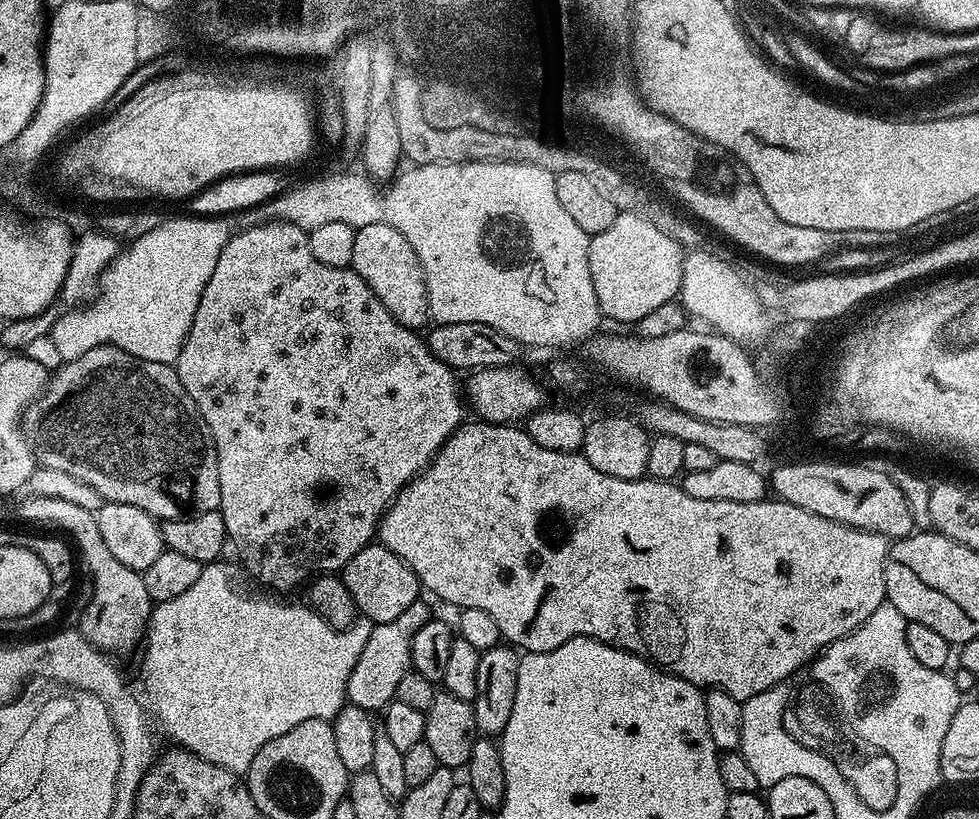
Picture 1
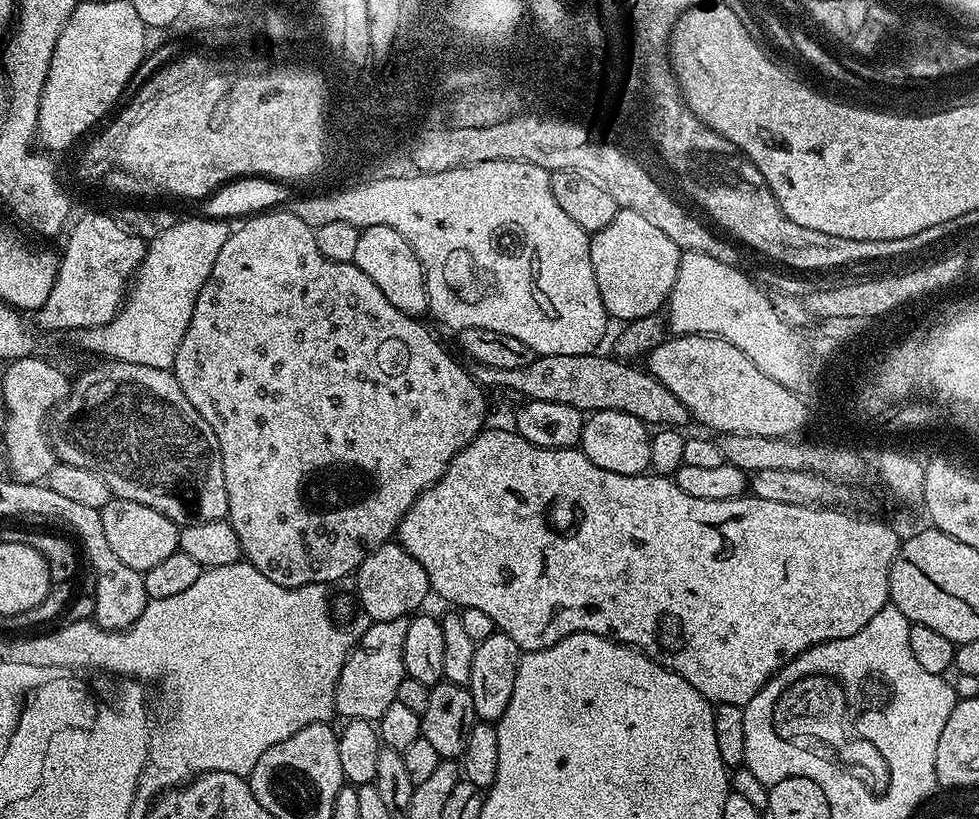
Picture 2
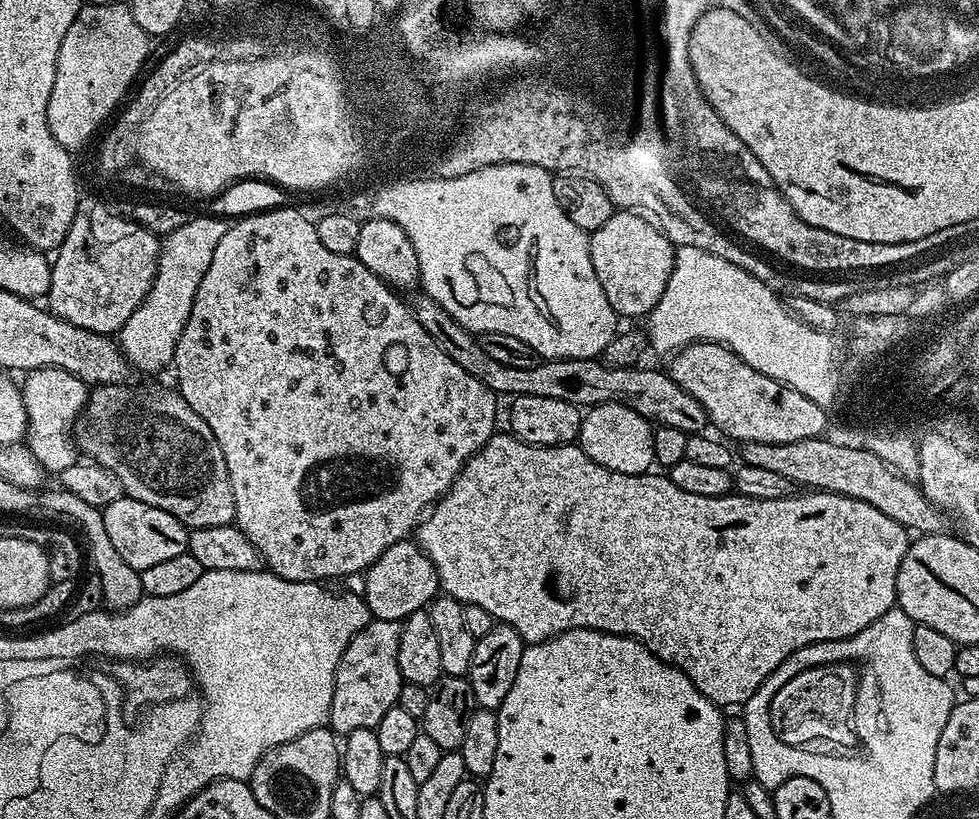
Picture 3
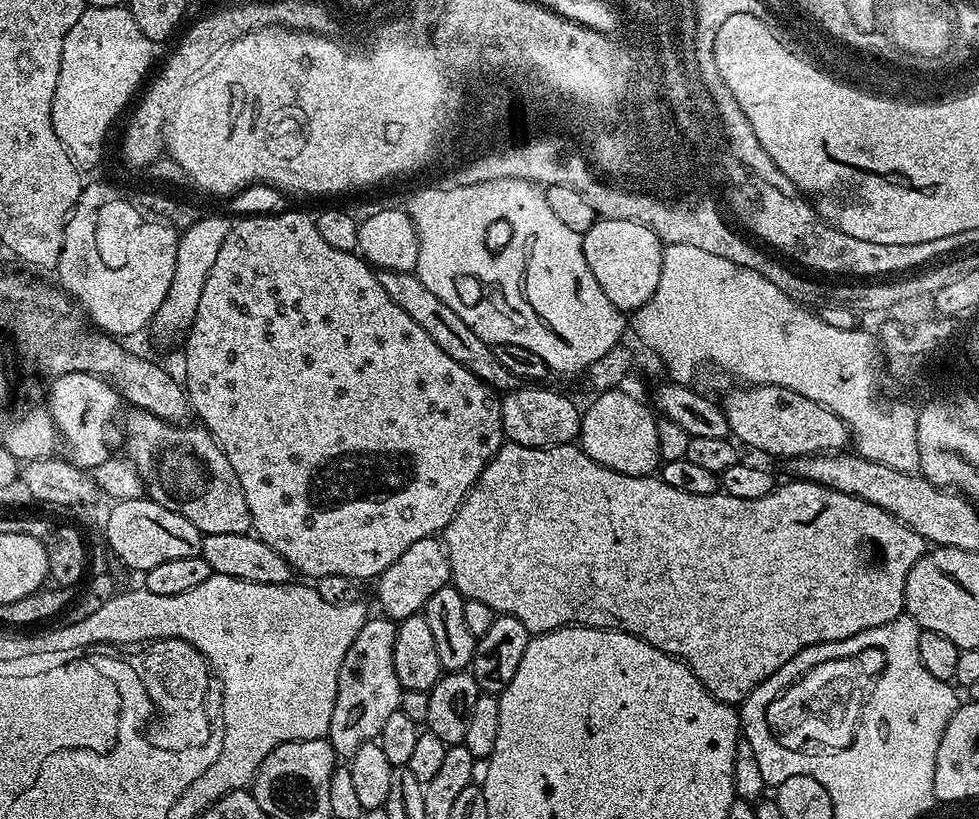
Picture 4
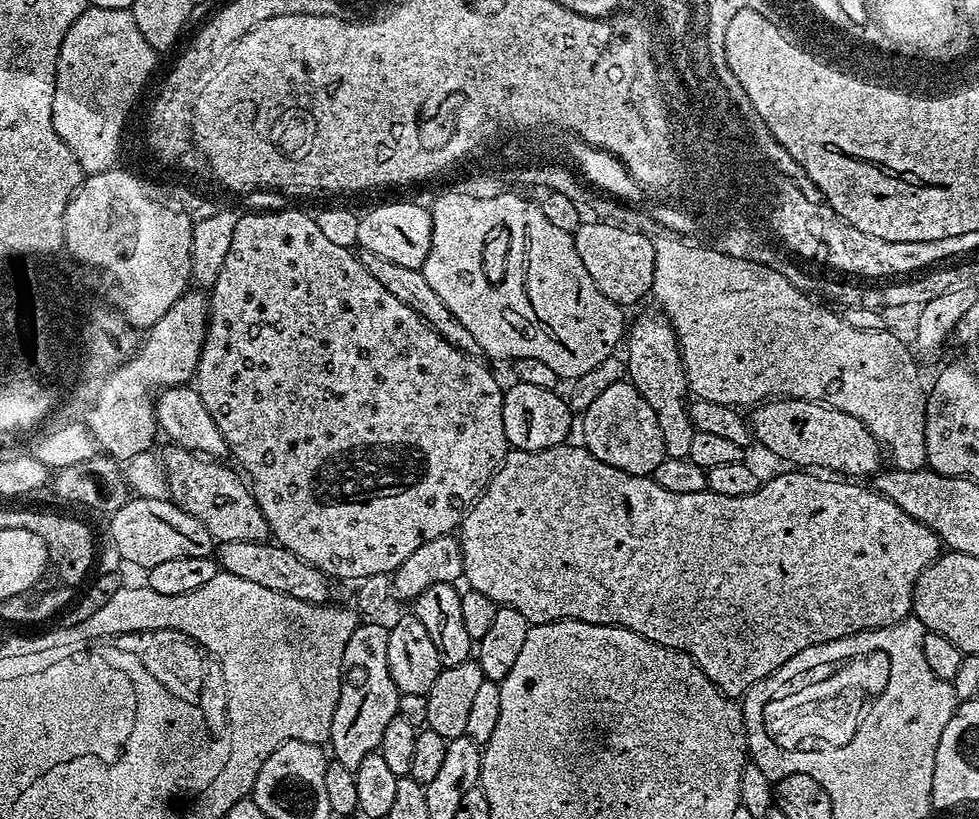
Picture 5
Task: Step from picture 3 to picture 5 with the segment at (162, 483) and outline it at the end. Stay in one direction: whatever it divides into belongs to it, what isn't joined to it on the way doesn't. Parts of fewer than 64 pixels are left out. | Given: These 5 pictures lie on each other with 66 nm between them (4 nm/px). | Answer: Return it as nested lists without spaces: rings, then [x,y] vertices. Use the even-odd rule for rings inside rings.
[[[173,447],[171,451],[172,457],[163,461],[168,479],[168,496],[186,514],[198,518],[198,522],[210,530],[213,541],[225,544],[269,539],[268,523],[252,496],[251,487],[235,467],[227,468],[224,462],[187,452],[185,448]]]

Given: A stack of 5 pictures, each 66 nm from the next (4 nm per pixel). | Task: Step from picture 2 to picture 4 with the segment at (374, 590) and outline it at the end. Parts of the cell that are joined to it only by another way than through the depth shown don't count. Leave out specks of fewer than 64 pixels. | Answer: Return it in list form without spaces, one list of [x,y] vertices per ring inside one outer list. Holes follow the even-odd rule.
[[[427,536],[414,546],[402,550],[390,566],[375,581],[376,600],[385,617],[394,621],[405,620],[411,616],[423,613],[424,603],[434,594],[434,590],[442,590],[449,587],[452,578],[450,570],[450,557],[445,545],[436,536]],[[440,543],[440,544],[439,544]]]

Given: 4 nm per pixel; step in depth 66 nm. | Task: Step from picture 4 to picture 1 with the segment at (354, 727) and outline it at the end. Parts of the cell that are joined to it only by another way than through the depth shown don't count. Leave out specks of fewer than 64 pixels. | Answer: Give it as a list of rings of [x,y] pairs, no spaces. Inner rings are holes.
[[[423,599],[415,600],[406,606],[406,610],[402,610],[402,614],[398,614],[398,618],[394,618],[394,622],[373,627],[370,638],[366,638],[366,646],[362,646],[362,654],[358,654],[354,670],[350,670],[350,678],[346,682],[347,703],[375,713],[387,708],[396,699],[398,682],[402,682],[402,674],[409,672],[412,666],[410,646],[414,634],[418,634],[418,630],[422,630],[422,626],[430,619],[430,612],[424,603]]]

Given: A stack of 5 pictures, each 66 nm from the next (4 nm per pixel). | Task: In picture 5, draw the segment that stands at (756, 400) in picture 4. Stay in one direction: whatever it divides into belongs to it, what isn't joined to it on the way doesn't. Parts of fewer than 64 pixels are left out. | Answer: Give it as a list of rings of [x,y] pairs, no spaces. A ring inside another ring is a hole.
[[[769,398],[753,407],[751,409],[752,416],[750,415],[750,427],[755,440],[758,445],[761,444],[768,452],[773,452],[780,460],[789,460],[789,465],[795,466],[800,470],[824,470],[820,468],[829,468],[829,473],[839,474],[844,478],[864,478],[860,476],[871,477],[873,474],[881,471],[882,464],[880,464],[880,452],[882,456],[882,445],[874,438],[874,434],[870,434],[870,430],[858,418],[854,418],[854,414],[846,414],[837,408],[831,408],[828,404],[819,400],[805,400],[803,398]]]

